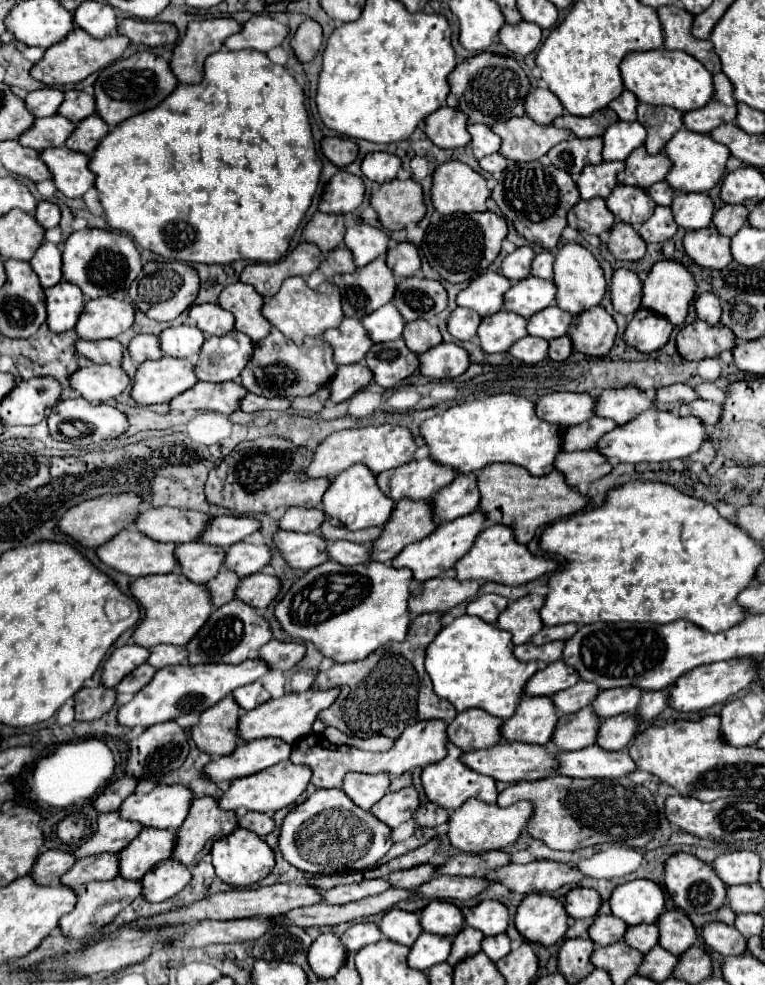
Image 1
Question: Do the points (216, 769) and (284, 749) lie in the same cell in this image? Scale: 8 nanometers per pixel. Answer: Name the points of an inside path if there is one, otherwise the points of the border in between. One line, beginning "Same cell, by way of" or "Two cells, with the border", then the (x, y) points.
Same cell, by way of (217, 770)

